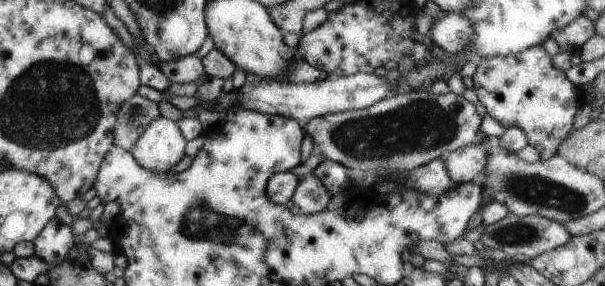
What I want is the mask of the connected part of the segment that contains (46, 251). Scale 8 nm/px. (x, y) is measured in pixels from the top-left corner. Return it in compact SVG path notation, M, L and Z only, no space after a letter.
M53 217L33 241L35 255L39 255L50 268L65 260L69 251L76 246L71 227Z

